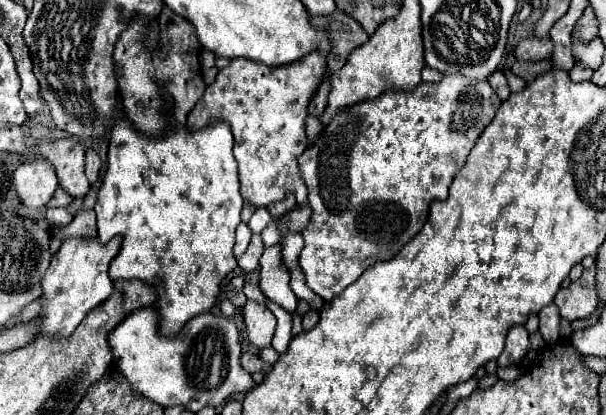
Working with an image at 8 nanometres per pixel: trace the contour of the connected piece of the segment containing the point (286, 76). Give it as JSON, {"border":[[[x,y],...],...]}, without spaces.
{"border":[[[311,53],[301,61],[295,61],[285,67],[267,67],[267,65],[259,65],[257,61],[249,61],[247,57],[237,57],[231,59],[231,63],[219,71],[215,83],[205,89],[205,95],[189,113],[187,127],[191,131],[199,131],[205,125],[211,125],[221,119],[229,123],[231,133],[235,137],[235,159],[239,161],[241,195],[245,201],[251,201],[257,207],[267,207],[273,201],[283,201],[287,193],[293,193],[297,197],[297,205],[303,205],[307,201],[307,187],[301,179],[297,157],[309,145],[305,137],[305,117],[307,117],[309,101],[321,83],[323,71],[325,71],[325,59],[321,53]]]}

